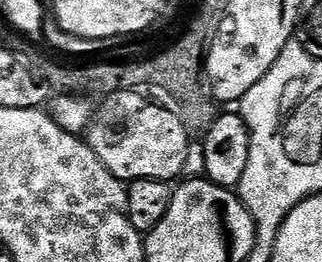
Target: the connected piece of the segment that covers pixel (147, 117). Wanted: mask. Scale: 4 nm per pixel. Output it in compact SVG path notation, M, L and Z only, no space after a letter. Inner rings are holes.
M119 91L101 103L104 104L101 107L99 104L92 122L88 124L86 142L115 179L125 184L139 179L176 181L185 174L190 132L178 117L174 117L174 113L170 113L170 109L159 107L155 101L131 91Z

